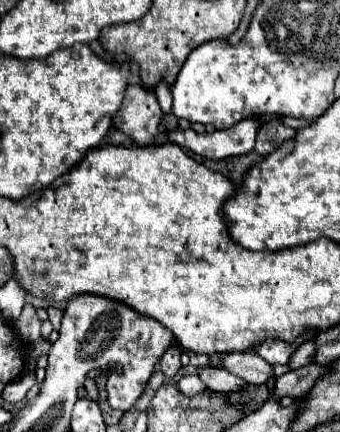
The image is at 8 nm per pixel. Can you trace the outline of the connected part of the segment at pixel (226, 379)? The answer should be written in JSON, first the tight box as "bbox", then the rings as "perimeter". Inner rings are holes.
{"bbox":[198,366,246,392],"perimeter":[[[214,366],[198,368],[198,378],[214,392],[236,392],[246,386],[242,378],[236,378],[234,374],[226,372],[224,368],[214,368]]]}

